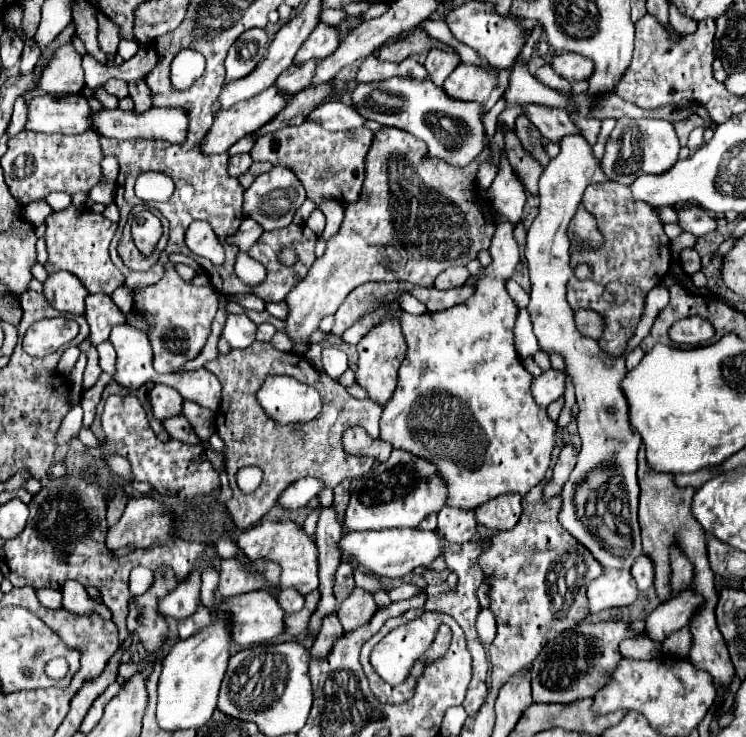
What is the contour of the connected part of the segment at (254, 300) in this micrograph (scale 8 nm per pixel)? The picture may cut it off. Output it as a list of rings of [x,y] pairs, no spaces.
[[[234,295],[234,301],[244,307],[244,309],[252,309],[252,311],[264,311],[264,301],[256,295]]]

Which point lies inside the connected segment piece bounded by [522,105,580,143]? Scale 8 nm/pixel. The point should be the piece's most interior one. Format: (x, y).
(553, 123)

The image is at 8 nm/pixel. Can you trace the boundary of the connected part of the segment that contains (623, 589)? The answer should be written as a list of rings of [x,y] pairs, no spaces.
[[[606,569],[602,577],[598,577],[588,585],[586,595],[590,613],[600,613],[604,609],[632,605],[638,597],[638,591],[630,571]]]

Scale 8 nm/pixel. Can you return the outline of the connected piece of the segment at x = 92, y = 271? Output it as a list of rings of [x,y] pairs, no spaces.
[[[70,205],[64,211],[52,213],[45,225],[50,226],[45,234],[50,257],[44,267],[48,273],[54,273],[54,271],[74,273],[82,281],[82,285],[88,289],[88,293],[110,295],[116,287],[124,285],[124,275],[114,267],[108,255],[108,245],[116,231],[116,223],[106,219],[102,213],[90,213],[88,209]]]

